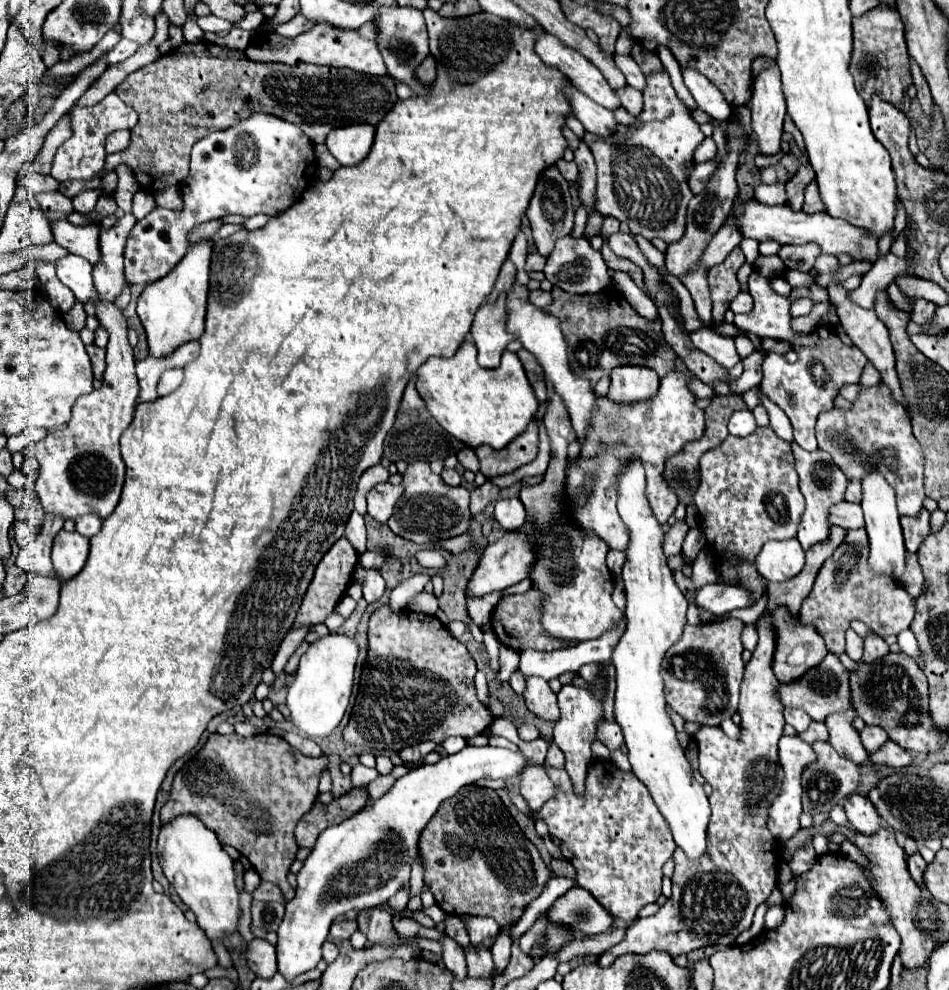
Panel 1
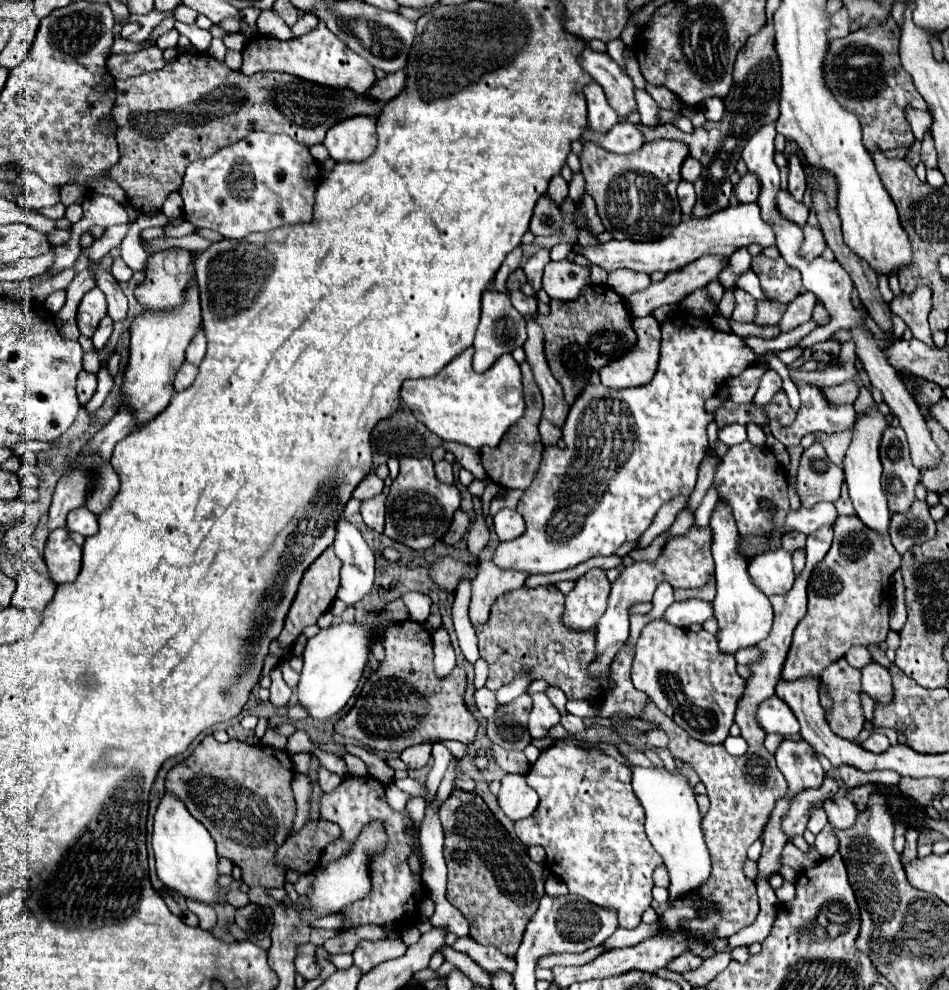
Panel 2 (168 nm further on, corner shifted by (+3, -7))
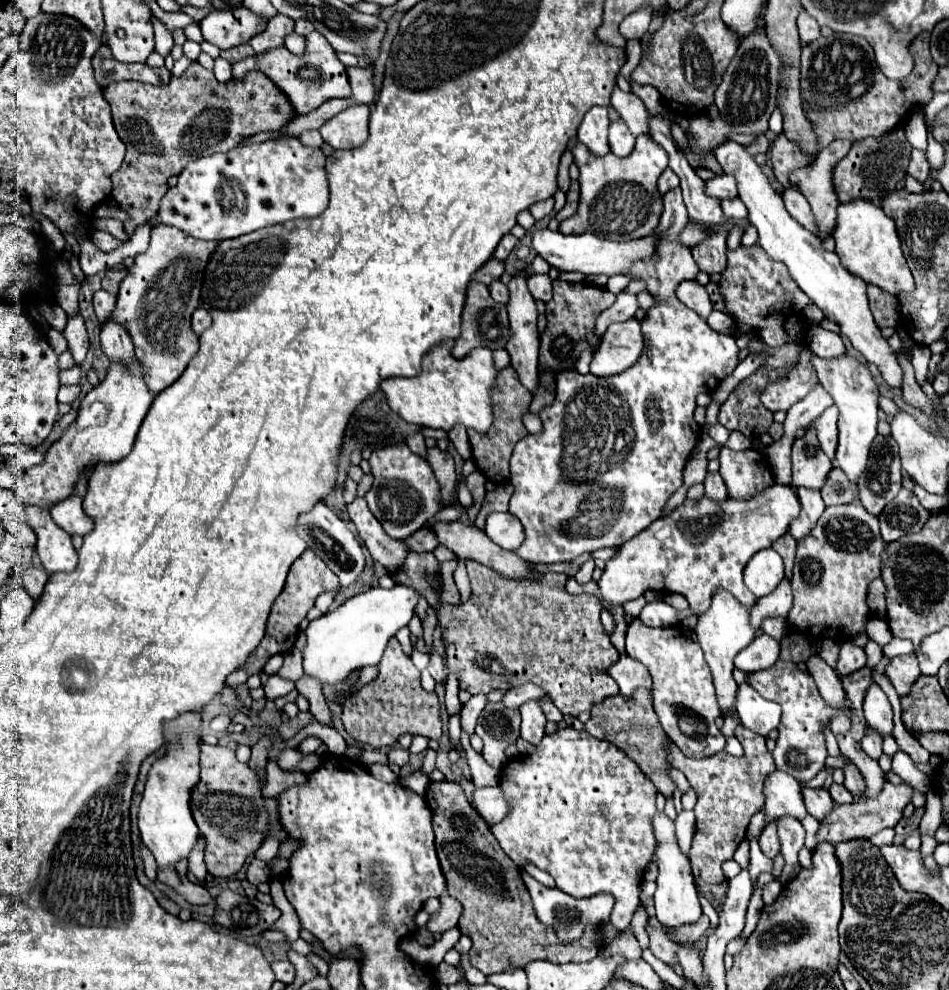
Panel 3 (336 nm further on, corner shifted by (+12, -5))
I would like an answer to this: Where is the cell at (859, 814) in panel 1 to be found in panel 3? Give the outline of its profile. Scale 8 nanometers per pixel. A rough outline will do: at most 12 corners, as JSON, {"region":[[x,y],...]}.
{"region":[[801,788],[807,812],[823,820],[833,798],[825,788]]}

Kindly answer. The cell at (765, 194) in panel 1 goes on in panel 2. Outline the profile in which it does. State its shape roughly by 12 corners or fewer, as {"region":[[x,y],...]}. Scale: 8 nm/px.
{"region":[[788,190],[776,196],[778,210],[784,218],[806,224],[808,208],[796,202]]}

